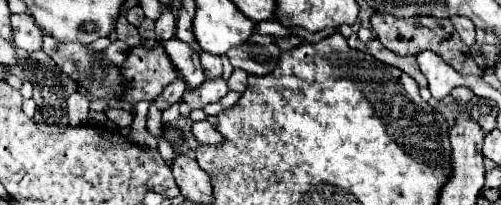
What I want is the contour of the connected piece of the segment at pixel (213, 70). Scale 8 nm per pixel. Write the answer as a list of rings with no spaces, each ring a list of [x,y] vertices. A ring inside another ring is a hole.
[[[201,54],[201,64],[207,80],[215,80],[221,76],[221,58],[213,58],[213,54]]]

